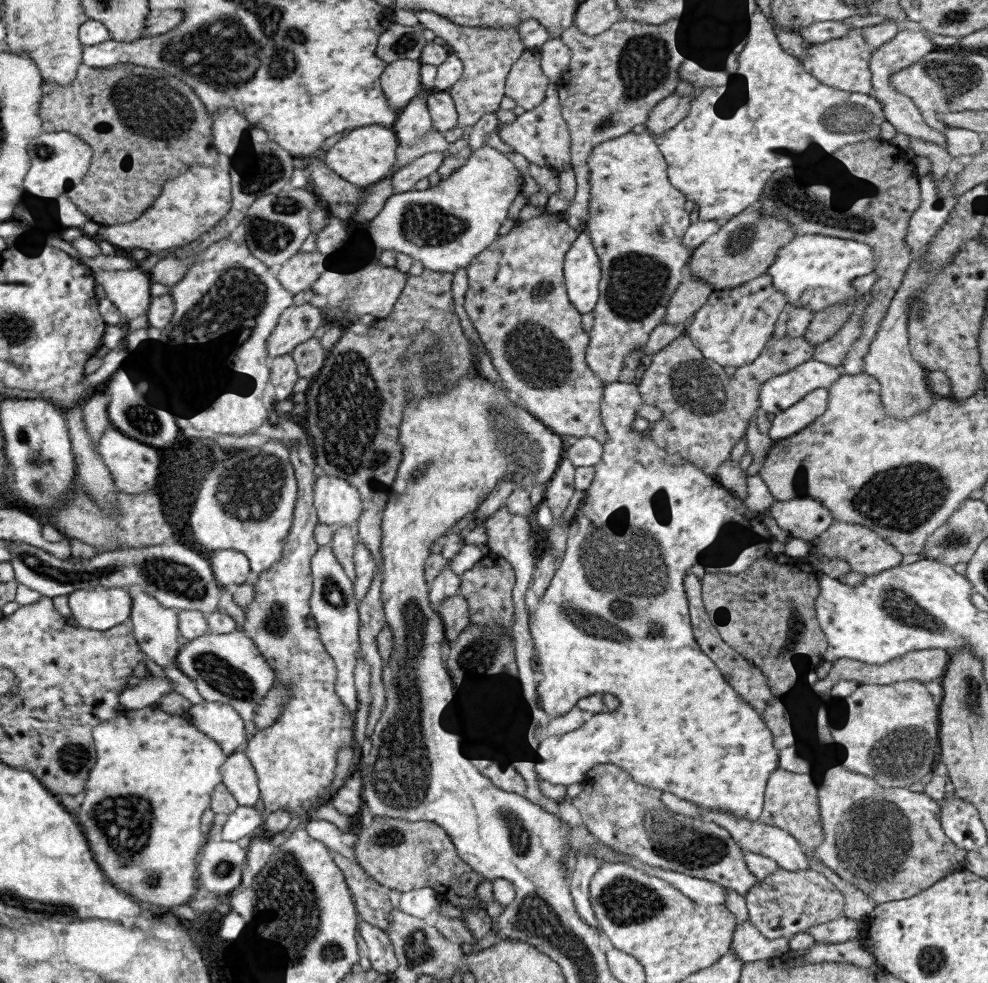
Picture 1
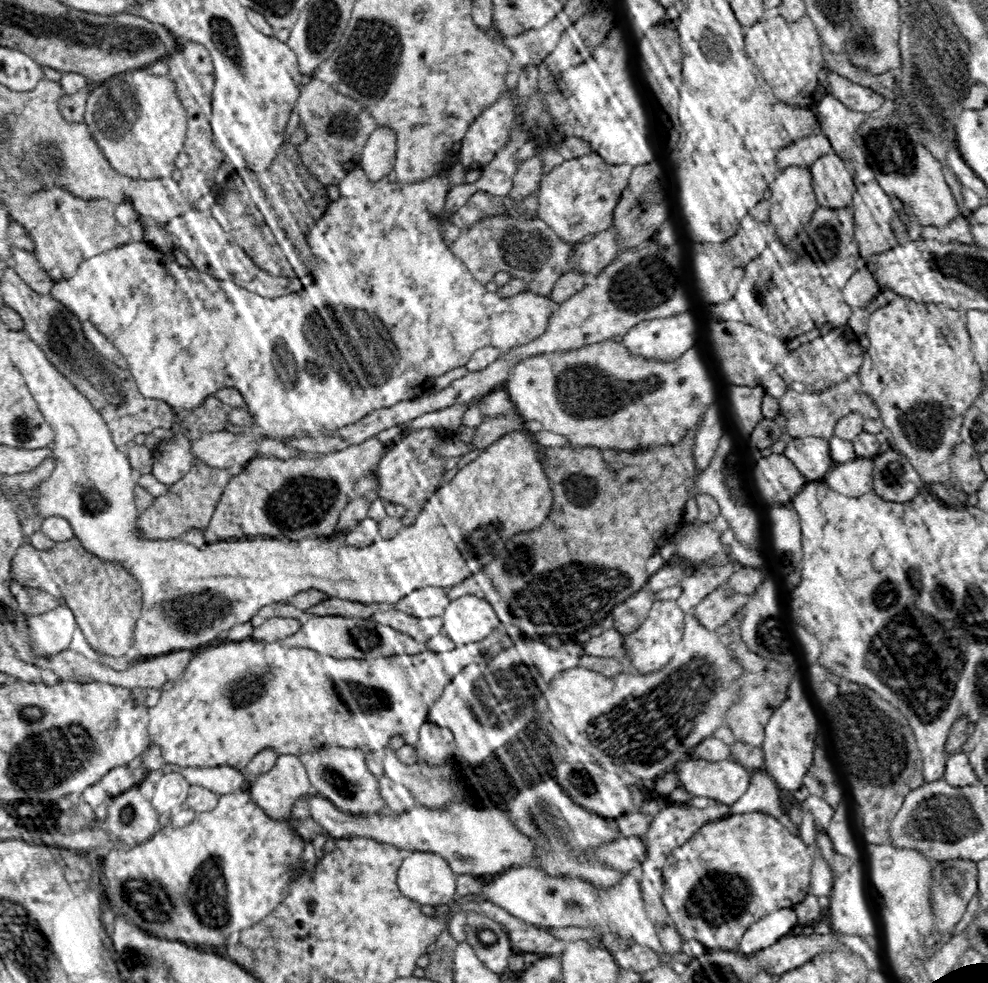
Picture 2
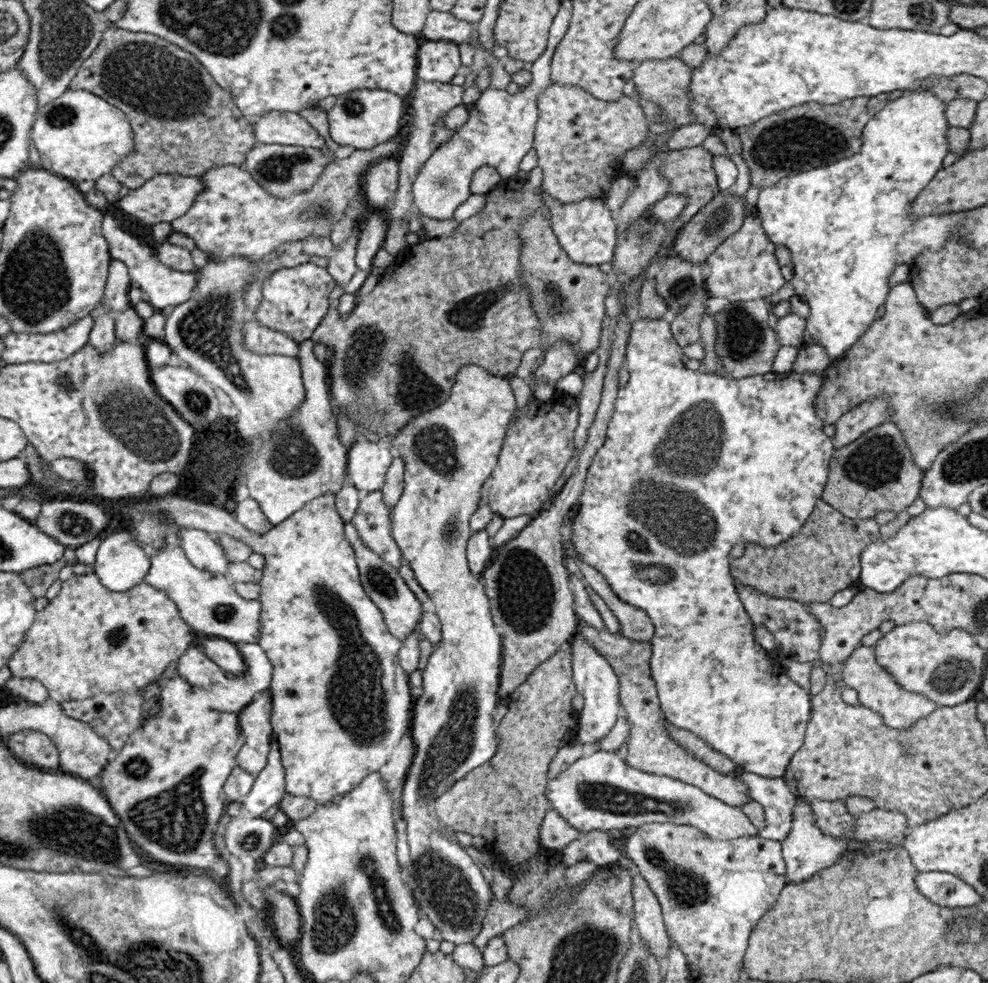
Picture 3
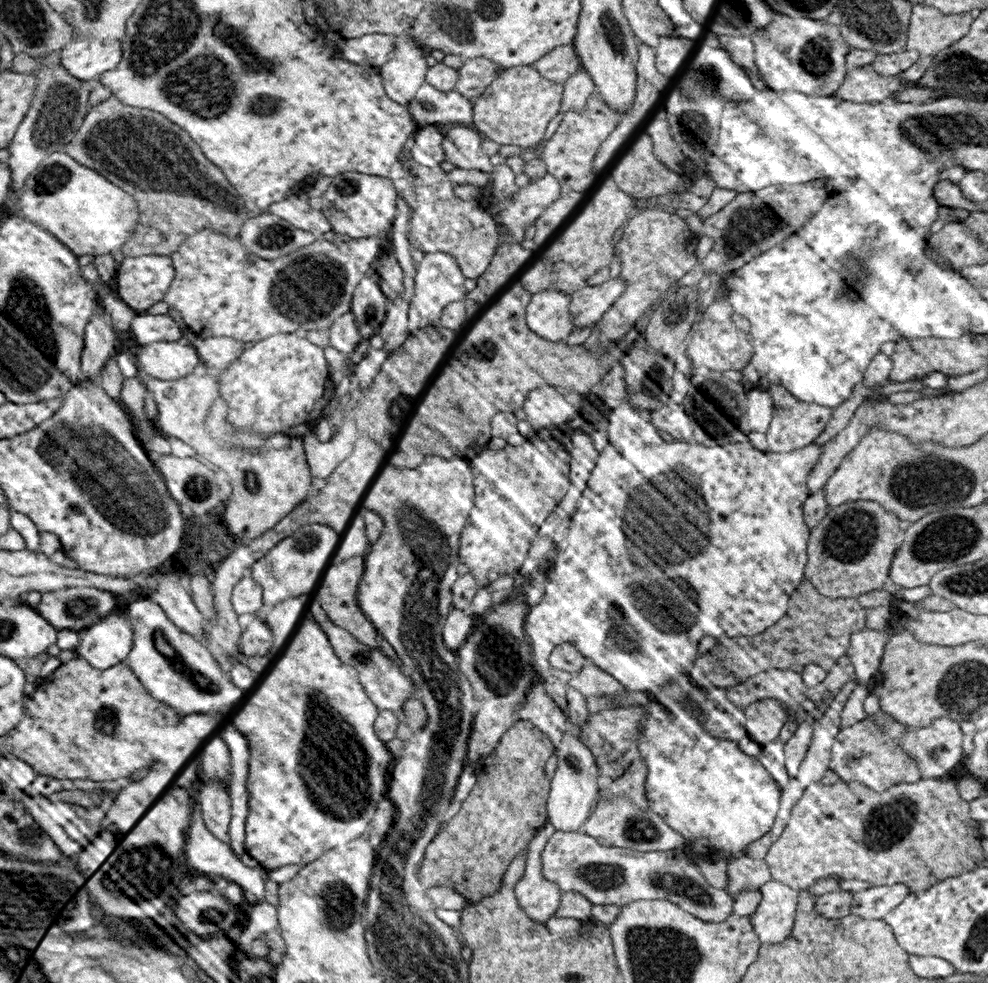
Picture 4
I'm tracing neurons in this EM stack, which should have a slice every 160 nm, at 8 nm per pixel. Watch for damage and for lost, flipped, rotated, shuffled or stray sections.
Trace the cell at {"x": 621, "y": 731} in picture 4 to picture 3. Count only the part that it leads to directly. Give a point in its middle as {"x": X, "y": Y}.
{"x": 650, "y": 749}

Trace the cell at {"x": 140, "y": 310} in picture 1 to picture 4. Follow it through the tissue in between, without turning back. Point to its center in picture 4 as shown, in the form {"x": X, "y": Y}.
{"x": 166, "y": 361}

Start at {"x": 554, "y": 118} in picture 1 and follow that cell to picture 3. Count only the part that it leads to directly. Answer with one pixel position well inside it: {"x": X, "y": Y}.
{"x": 579, "y": 143}

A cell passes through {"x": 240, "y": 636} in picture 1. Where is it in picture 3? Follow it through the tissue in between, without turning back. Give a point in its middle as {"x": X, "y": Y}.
{"x": 209, "y": 602}

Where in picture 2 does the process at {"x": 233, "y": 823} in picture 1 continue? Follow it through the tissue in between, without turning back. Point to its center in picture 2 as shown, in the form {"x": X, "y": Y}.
{"x": 170, "y": 791}

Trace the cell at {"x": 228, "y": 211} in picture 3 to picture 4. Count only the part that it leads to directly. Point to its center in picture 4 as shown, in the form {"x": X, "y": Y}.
{"x": 223, "y": 290}

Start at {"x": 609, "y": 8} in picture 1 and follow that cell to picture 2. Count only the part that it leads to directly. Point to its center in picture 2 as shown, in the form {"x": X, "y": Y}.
{"x": 862, "y": 287}

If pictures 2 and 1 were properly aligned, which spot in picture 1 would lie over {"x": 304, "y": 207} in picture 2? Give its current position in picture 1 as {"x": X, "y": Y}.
{"x": 780, "y": 588}

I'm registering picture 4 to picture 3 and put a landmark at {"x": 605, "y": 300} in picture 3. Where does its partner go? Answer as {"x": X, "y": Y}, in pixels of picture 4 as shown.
{"x": 575, "y": 369}

